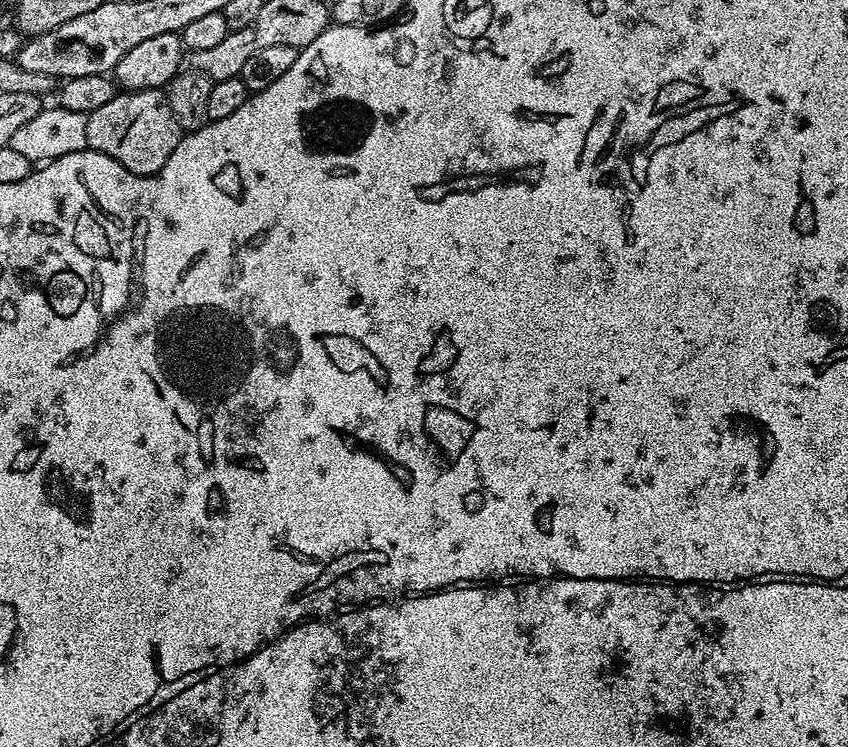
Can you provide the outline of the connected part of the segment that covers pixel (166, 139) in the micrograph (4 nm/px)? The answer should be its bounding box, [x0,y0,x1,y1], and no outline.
[87,88,182,176]

